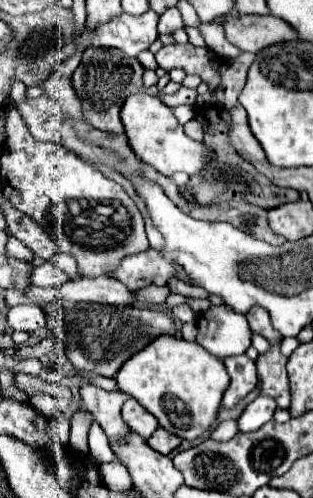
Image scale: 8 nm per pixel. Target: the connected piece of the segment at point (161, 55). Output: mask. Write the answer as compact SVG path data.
M175 43L175 45L167 45L165 51L159 51L155 59L159 67L163 67L165 71L173 67L181 67L187 73L197 73L205 83L209 83L211 89L217 89L219 85L217 65L211 65L215 55L206 47Z

